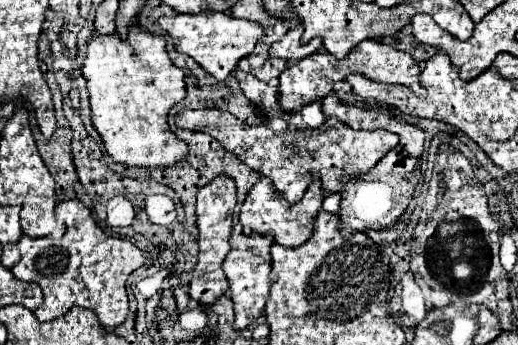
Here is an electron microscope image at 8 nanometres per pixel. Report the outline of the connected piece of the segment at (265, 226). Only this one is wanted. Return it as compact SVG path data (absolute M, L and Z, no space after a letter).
M260 178L260 182L254 184L254 188L250 190L250 194L246 196L246 200L242 204L240 224L242 224L246 234L252 234L252 232L274 234L274 242L278 242L282 246L288 246L288 248L296 248L296 246L304 244L310 238L312 222L314 222L316 214L320 212L322 198L324 198L324 194L322 194L322 188L320 188L318 180L314 180L308 186L308 190L306 190L306 194L300 202L290 204L276 192L274 184L268 178Z

